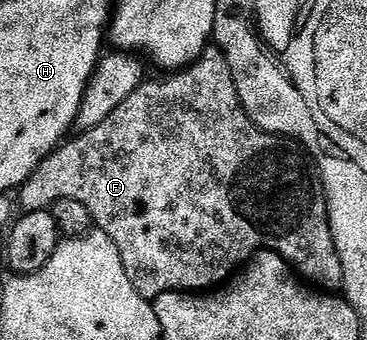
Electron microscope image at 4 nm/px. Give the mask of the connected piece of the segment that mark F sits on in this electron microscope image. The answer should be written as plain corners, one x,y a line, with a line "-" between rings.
208,48
191,66
167,73
162,76
159,82
150,81
143,81
142,86
136,88
136,92
132,92
132,96
128,96
128,100
124,100
124,104
120,104
120,108
116,108
116,112
112,112
112,116
108,116
103,122
96,124
96,128
81,131
77,135
79,138
71,137
69,140
63,141
57,150
53,150
34,169
32,176
16,194
17,205
18,202
22,205
21,213
49,210
60,198
76,200
79,204
84,204
84,208
88,208
88,212
92,216
94,226
104,231
112,240
112,244
116,244
116,248
120,252
120,260
124,260
124,272
128,272
128,280
132,280
132,288
136,288
136,292
140,292
140,296
151,300
173,290
183,292
213,291
215,288
221,287
235,271
245,267
246,263
259,250
276,252
307,283
326,292
341,291
344,268
340,264
340,256
336,252
336,244
330,227
330,213
326,211
326,191
322,189
322,180
315,163
311,161
299,143
276,134
267,134
265,130
258,129
258,125
246,115
240,104
240,96
236,92
236,80
232,80
232,68
228,68
228,60
222,55
222,51
217,48

